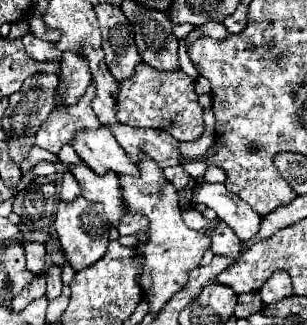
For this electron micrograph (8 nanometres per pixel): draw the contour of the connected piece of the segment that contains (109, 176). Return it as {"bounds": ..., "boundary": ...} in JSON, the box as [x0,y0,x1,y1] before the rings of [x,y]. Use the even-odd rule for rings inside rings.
{"bounds":[69,162,125,226],"boundary":[[[85,162],[73,164],[73,166],[69,166],[69,170],[75,176],[75,180],[79,182],[83,196],[87,200],[101,202],[105,208],[107,220],[113,226],[117,226],[119,218],[125,214],[125,204],[121,198],[121,186],[117,182],[117,176],[113,176],[113,172],[107,172],[105,176],[97,176]]]}

